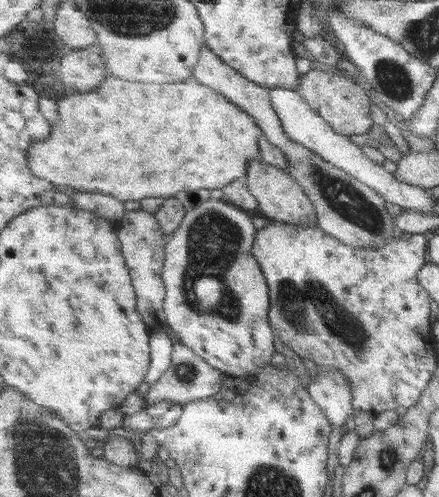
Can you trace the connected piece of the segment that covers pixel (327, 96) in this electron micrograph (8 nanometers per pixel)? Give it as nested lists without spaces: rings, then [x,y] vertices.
[[[348,58],[341,59],[338,71],[339,74],[316,69],[309,71],[302,76],[298,92],[305,97],[305,100],[308,100],[311,108],[319,116],[323,116],[337,132],[350,137],[356,134],[367,134],[375,126],[375,122],[371,121],[374,103],[370,93],[373,85],[369,83],[356,64]]]

